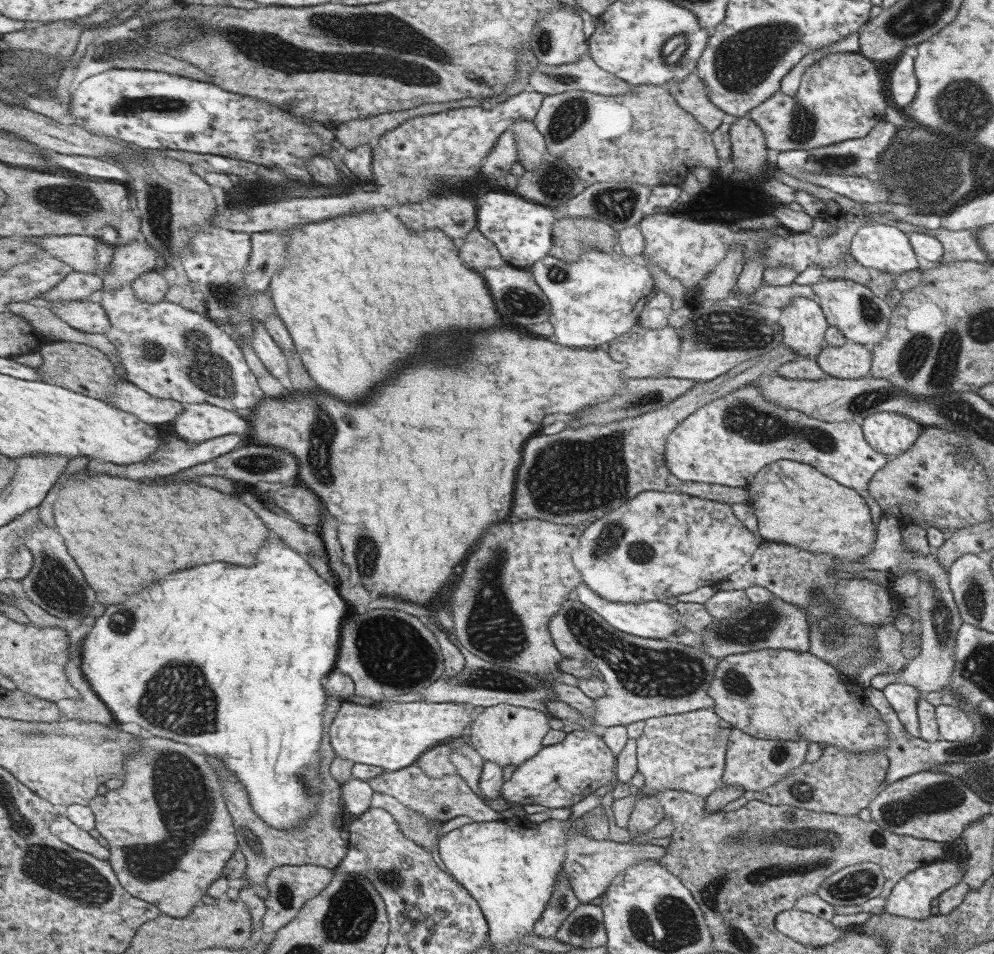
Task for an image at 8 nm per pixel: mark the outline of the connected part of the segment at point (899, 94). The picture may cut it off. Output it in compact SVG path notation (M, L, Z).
M899 56L891 74L889 74L889 94L891 102L899 108L905 108L913 102L917 94L917 78L913 74L913 58L909 56Z

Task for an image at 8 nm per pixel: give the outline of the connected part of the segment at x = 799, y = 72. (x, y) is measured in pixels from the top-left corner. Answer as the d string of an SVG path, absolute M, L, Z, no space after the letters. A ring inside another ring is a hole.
M851 32L847 34L845 38L837 40L837 42L831 42L829 46L825 48L817 48L817 50L811 50L809 54L805 54L801 58L801 62L797 62L779 82L779 92L783 92L785 96L793 96L797 92L797 86L799 86L799 78L803 76L805 68L811 68L811 64L815 64L821 56L827 56L827 54L833 54L833 52L851 52L851 54L857 54L859 52L859 34L857 32Z

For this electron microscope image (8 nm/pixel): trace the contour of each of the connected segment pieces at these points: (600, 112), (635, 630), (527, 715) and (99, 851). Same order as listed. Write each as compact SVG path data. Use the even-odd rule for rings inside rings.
M627 86L625 94L619 96L599 96L599 94L587 94L587 92L565 92L555 96L545 96L541 102L541 110L533 118L533 126L543 138L547 156L557 156L563 162L571 166L571 170L587 184L597 182L639 182L647 186L659 186L659 184L683 184L683 178L693 170L695 164L701 164L705 168L717 170L721 166L721 160L717 158L717 150L713 150L709 132L705 132L697 120L665 92L663 86Z
M581 584L575 588L575 602L579 602L583 608L595 612L611 628L621 630L625 634L639 636L639 638L663 638L663 640L667 640L667 638L671 638L671 634L675 630L683 630L677 624L675 612L671 610L671 606L665 606L663 600L659 600L659 602L609 602L609 600L601 598L599 594L591 592L585 584Z
M511 704L489 706L479 716L473 716L473 722L469 724L469 738L465 738L465 742L473 746L473 750L483 758L483 762L493 762L499 768L521 766L543 748L541 738L549 732L547 718L547 712L531 708L517 708Z
M65 812L57 814L57 816L53 818L53 822L49 824L49 828L51 828L53 834L57 834L57 838L59 838L61 842L67 842L69 846L73 846L73 848L77 848L77 850L81 850L81 852L85 852L85 854L93 854L93 856L103 858L103 860L109 860L109 858L113 856L113 852L107 850L107 848L97 840L95 834L91 834L91 832L83 830L81 826L77 826L75 822L71 822L71 818L65 816Z

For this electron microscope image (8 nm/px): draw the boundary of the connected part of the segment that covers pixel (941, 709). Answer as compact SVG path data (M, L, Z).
M939 704L933 708L933 718L937 724L937 736L939 740L945 740L949 744L961 744L973 734L971 720L955 706Z

